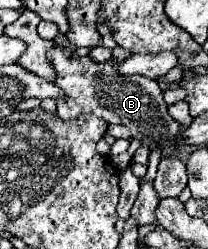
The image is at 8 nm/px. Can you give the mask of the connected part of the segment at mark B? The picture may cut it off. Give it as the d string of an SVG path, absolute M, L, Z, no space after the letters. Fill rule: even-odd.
M59 45L47 51L47 59L55 69L53 83L63 91L63 97L57 99L57 115L61 119L75 119L75 115L93 113L107 123L125 125L129 131L135 129L135 135L141 137L143 145L149 149L159 147L163 157L177 153L177 149L181 147L177 139L181 127L175 119L169 117L163 93L155 79L147 79L143 75L123 77L113 61L95 63L89 55L79 59L73 57L73 49L65 49Z

